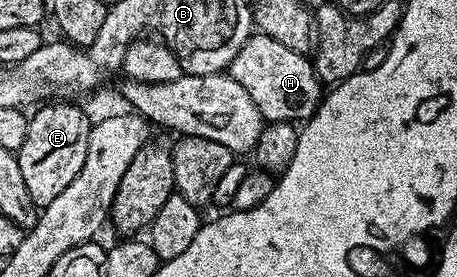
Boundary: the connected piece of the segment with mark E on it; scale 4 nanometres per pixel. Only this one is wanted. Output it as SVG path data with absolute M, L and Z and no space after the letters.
M46 102L37 109L35 116L28 119L28 134L24 134L24 142L20 146L17 158L20 162L20 174L24 174L24 186L28 188L28 198L41 210L47 208L55 198L64 194L68 186L72 186L72 178L80 174L84 166L84 158L88 154L88 138L92 120L86 117L82 108L77 108L74 102Z

